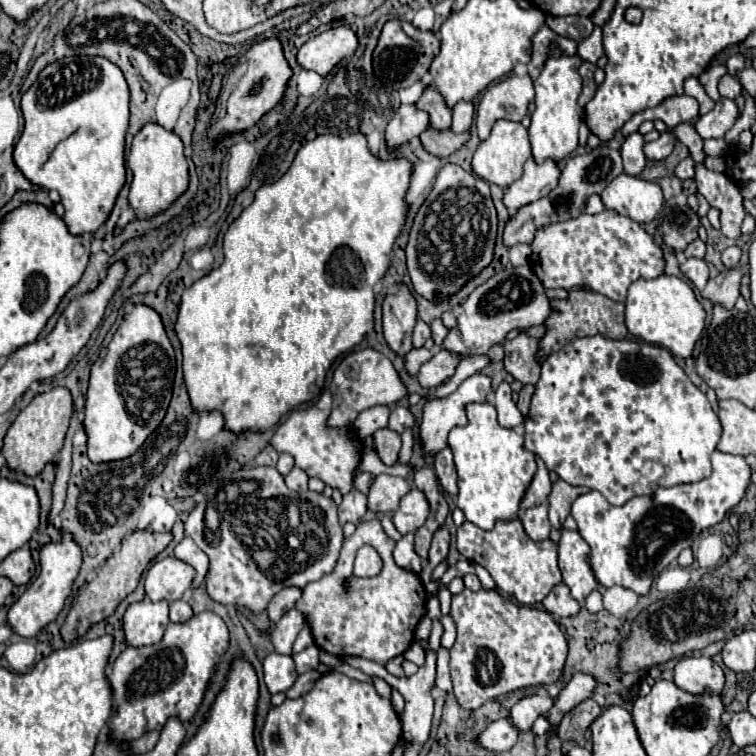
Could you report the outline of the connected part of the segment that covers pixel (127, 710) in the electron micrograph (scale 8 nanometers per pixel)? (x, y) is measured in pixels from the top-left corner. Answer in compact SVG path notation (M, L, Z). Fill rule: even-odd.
M204 611L186 623L168 623L162 641L148 647L128 647L110 667L108 679L114 691L110 735L116 741L132 741L148 731L162 729L170 717L190 721L206 693L216 661L228 649L226 623L212 611Z

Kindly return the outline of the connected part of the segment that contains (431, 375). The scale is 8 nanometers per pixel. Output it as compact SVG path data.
M438 349L434 357L420 367L418 371L420 385L426 389L442 385L446 379L454 375L454 369L458 367L460 361L462 357L454 357L454 353L446 353L446 349Z

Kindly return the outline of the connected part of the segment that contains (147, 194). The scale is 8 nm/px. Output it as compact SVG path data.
M144 125L130 147L128 167L132 169L132 185L128 203L136 211L136 219L152 219L166 211L188 189L188 163L184 157L182 141L176 133L166 131L162 125Z

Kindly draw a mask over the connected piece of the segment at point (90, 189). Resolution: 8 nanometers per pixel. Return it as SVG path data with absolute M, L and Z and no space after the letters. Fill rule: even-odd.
M82 55L82 57L64 57L64 59L58 59L54 63L50 63L48 67L44 67L44 71L38 75L36 83L22 95L22 101L20 101L20 109L22 109L22 115L24 115L24 131L14 147L14 163L18 165L18 169L22 169L22 175L32 183L32 185L38 185L42 189L48 189L48 191L58 191L60 195L60 203L64 207L64 221L66 221L66 227L70 229L70 233L74 235L84 235L84 233L94 233L100 225L104 225L104 221L108 219L114 203L116 203L116 197L120 193L120 189L124 187L126 183L126 167L124 167L124 137L126 137L126 131L128 131L128 83L122 75L122 71L110 63L108 59L104 57L88 57L88 55Z

